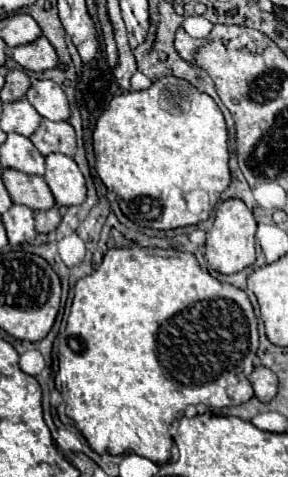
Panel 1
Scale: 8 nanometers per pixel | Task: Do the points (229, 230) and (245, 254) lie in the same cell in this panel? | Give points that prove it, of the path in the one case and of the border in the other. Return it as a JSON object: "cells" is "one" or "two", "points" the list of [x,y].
{"cells":"one","points":[[239,240]]}

